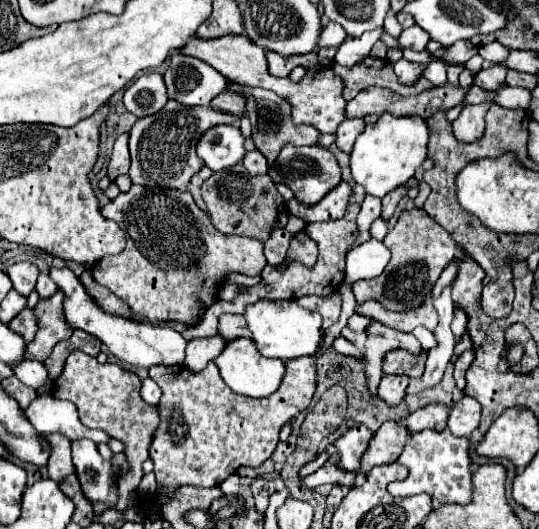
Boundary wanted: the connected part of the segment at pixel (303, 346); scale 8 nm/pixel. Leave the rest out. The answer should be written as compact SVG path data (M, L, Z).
M258 300L256 304L248 306L246 322L252 332L252 338L256 340L258 350L266 358L292 360L300 356L310 356L310 354L316 354L322 344L322 316L318 312L300 308L296 302L290 302L290 300L282 300L282 302Z

